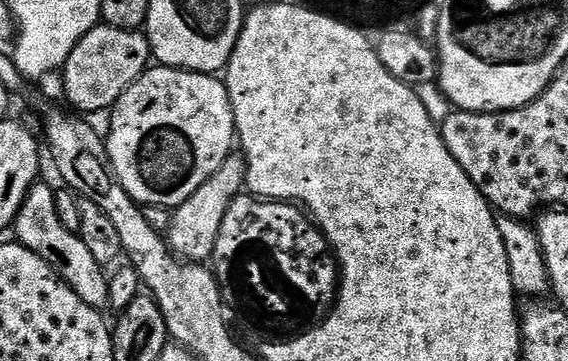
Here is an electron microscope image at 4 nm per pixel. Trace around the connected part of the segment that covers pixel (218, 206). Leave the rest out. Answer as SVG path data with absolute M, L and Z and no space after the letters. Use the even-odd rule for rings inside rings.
M231 153L226 156L220 169L188 197L180 206L173 208L170 216L170 227L164 232L170 244L170 250L183 261L202 263L214 254L216 237L220 233L220 225L224 221L224 213L243 194L246 181L246 161L241 154Z

